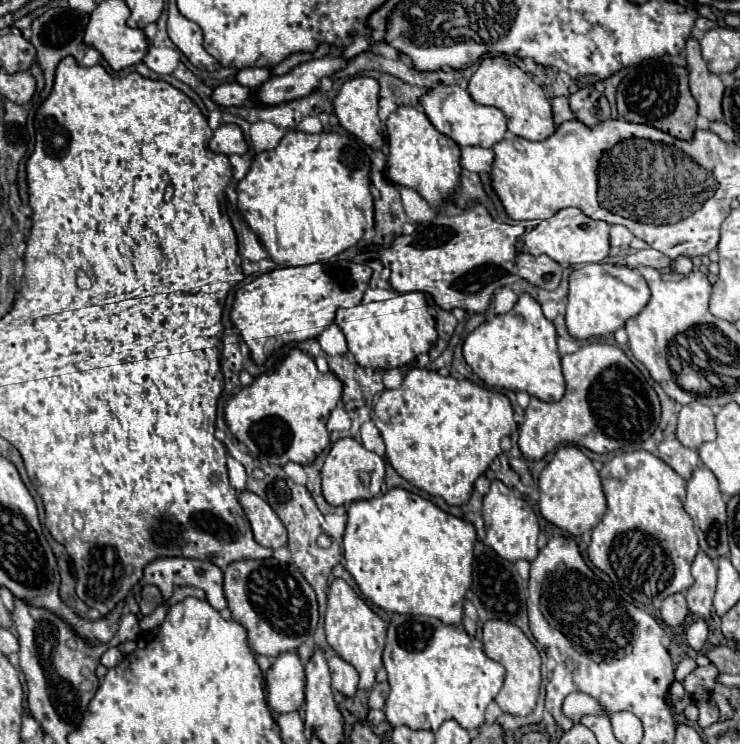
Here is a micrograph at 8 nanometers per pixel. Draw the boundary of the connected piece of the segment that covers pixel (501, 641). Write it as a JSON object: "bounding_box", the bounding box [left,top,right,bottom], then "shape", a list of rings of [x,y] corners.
{"bounding_box":[482,620,540,716],"shape":[[[488,620],[484,624],[484,632],[482,632],[482,644],[484,644],[484,654],[496,662],[500,662],[506,668],[506,680],[502,690],[496,696],[496,704],[514,716],[528,716],[534,706],[536,706],[536,698],[538,698],[538,690],[540,690],[540,654],[536,650],[536,646],[526,638],[526,634],[510,622],[504,620]]]}

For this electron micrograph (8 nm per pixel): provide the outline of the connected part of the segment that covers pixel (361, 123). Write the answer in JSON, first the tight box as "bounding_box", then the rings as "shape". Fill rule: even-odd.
{"bounding_box":[334,78,384,150],"shape":[[[374,78],[348,80],[334,98],[334,112],[346,132],[378,150],[384,142],[384,126],[378,118],[380,84]]]}

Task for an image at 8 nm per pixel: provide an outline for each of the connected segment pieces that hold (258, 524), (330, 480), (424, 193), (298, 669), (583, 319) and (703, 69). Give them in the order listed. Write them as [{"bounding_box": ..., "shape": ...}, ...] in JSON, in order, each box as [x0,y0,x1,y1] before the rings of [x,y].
[{"bounding_box":[238,490,286,550],"shape":[[[244,490],[240,492],[238,502],[244,508],[244,514],[252,526],[258,544],[272,550],[286,544],[286,528],[266,500],[262,500],[258,494],[250,490]]]},{"bounding_box":[322,438,386,506],"shape":[[[340,438],[338,442],[332,444],[326,462],[322,466],[322,494],[328,500],[328,504],[334,506],[346,506],[354,500],[364,500],[364,498],[368,500],[380,494],[384,474],[386,474],[386,464],[378,454],[366,450],[354,438]]]},{"bounding_box":[386,106,462,210],"shape":[[[400,106],[394,114],[390,114],[390,118],[386,120],[386,128],[390,144],[386,164],[388,180],[398,186],[416,190],[434,210],[442,208],[442,204],[448,200],[450,192],[456,188],[460,180],[462,168],[458,144],[446,134],[438,132],[426,118],[426,114],[412,106]]]},{"bounding_box":[266,652,306,712],"shape":[[[296,652],[280,654],[266,672],[268,704],[274,712],[298,712],[304,704],[306,674]]]},{"bounding_box":[566,264,650,340],"shape":[[[586,264],[570,274],[566,304],[566,328],[572,338],[588,340],[624,328],[626,320],[638,316],[650,300],[650,288],[638,270],[618,264]]]},{"bounding_box":[686,38,724,122],"shape":[[[690,38],[686,42],[686,60],[690,70],[690,90],[698,102],[698,114],[708,118],[710,122],[720,122],[724,118],[722,114],[724,84],[716,74],[708,70],[696,38]]]}]

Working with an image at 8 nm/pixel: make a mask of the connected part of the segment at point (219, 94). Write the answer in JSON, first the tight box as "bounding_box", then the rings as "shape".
{"bounding_box":[212,82,252,106],"shape":[[[224,82],[212,90],[212,102],[218,106],[242,106],[250,94],[252,90],[246,86],[240,86],[236,82]]]}

